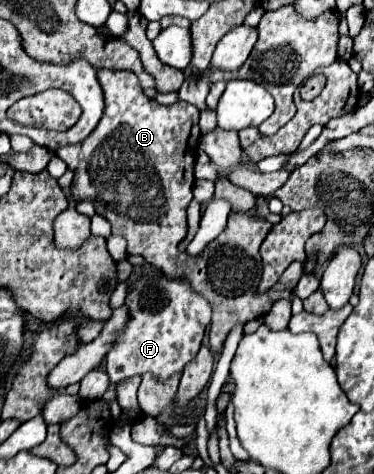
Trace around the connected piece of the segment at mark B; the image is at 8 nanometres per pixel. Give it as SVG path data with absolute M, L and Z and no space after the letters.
M97 69L97 79L105 95L105 111L89 135L89 139L67 145L57 151L75 173L71 195L75 201L91 201L95 211L111 223L115 235L123 235L129 245L129 255L141 255L149 265L161 269L169 277L183 275L193 289L203 295L213 307L209 345L211 351L223 347L225 337L237 323L263 317L275 301L291 297L303 263L291 263L281 279L263 295L257 295L261 281L259 247L271 223L257 219L257 209L245 213L231 213L225 231L203 249L201 255L179 251L178 245L187 235L185 209L193 199L193 165L199 133L199 109L191 103L177 101L173 105L159 105L145 97L139 79L131 71Z

